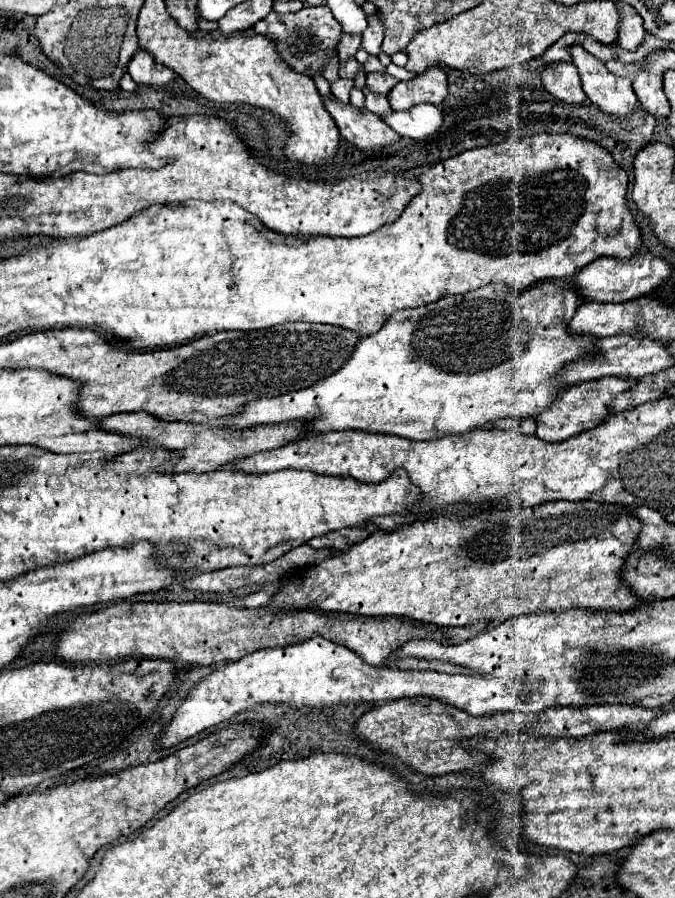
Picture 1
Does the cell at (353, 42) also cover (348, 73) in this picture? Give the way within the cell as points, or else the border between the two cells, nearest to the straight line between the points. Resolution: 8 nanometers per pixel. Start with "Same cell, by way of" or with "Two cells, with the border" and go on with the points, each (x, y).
Two cells, with the border (340, 64), (343, 65), (344, 63), (346, 63), (348, 59), (355, 57)

